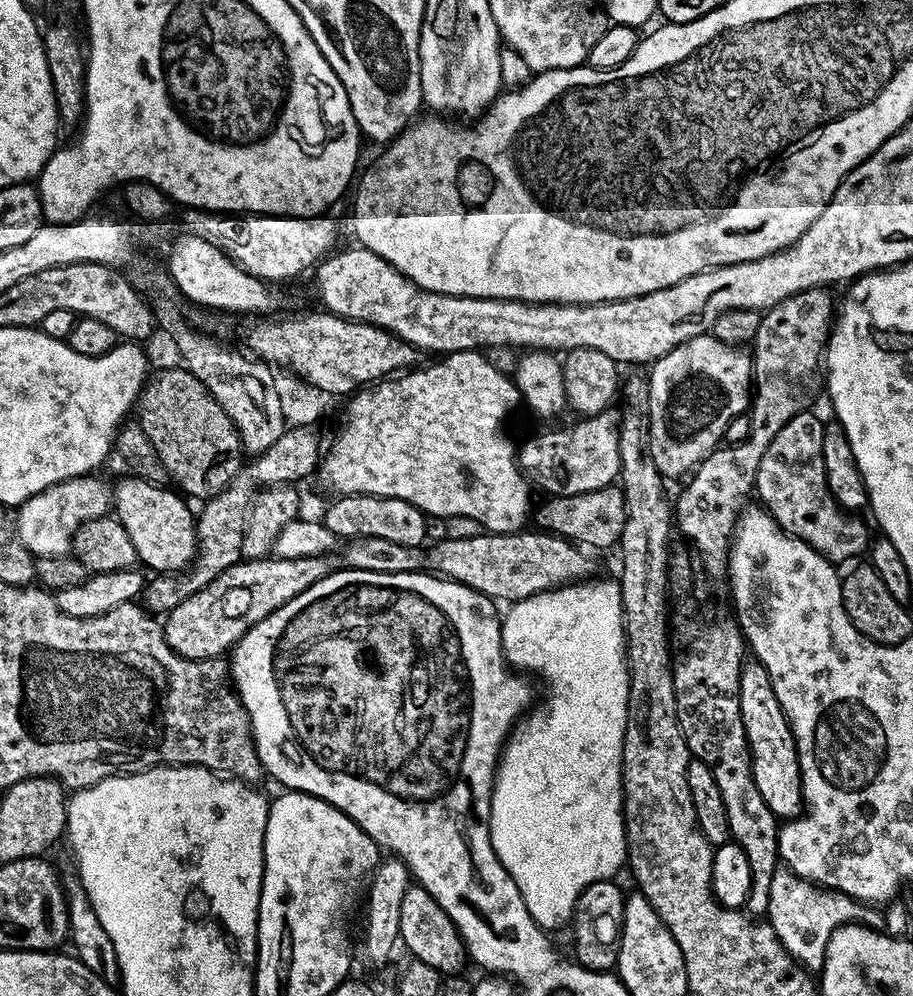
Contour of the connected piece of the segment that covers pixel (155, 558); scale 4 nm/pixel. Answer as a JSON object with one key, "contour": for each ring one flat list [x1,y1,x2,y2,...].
{"contour":[[127,479,118,481,116,488,114,484,110,504,116,519,130,534,137,557,145,560,156,574,172,574,187,568,196,555,196,525,194,512,184,505,185,497,171,487,151,484,149,480]]}

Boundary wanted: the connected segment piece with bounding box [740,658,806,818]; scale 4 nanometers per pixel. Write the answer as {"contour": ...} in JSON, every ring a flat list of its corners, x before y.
{"contour":[[752,658,745,663,740,672,740,713,748,739,748,751,752,754,752,773,754,782,772,813,777,818,796,818,801,815,800,807,805,807,804,789,800,783,800,763,796,753,796,739,788,725,786,714,772,689,770,678,759,660]]}

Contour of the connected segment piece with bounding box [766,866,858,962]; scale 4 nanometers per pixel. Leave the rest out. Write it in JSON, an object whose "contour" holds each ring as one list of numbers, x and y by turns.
{"contour":[[787,866,777,867,770,882,767,919,785,948,797,961,808,962,811,956,823,957,830,934,853,919,852,911,858,908,857,901,844,892,833,892,813,881,797,876]]}

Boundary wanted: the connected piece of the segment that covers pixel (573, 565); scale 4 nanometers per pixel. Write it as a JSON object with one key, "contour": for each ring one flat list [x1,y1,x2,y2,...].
{"contour":[[540,530,528,531,493,532,478,538,453,540,440,538,428,552,427,567,441,577,457,580,492,597,496,602,525,600,548,588,576,582,589,575,587,572,592,564,575,543]]}

